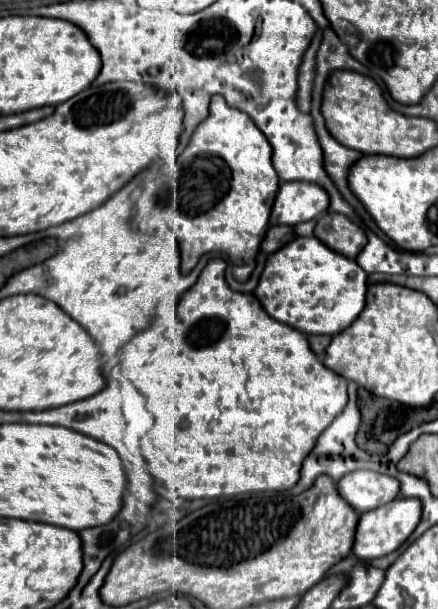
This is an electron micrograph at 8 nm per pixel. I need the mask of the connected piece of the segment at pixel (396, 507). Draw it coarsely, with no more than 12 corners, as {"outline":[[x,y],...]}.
{"outline":[[396,497],[362,513],[352,553],[396,551],[420,523],[422,503]]}

